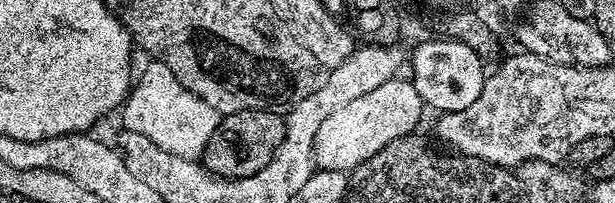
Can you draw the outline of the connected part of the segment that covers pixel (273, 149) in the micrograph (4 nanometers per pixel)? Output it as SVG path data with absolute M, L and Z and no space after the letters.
M240 110L227 112L221 117L219 126L200 160L212 174L223 176L225 180L239 180L248 178L268 162L281 150L286 137L286 122L279 113L268 110Z

